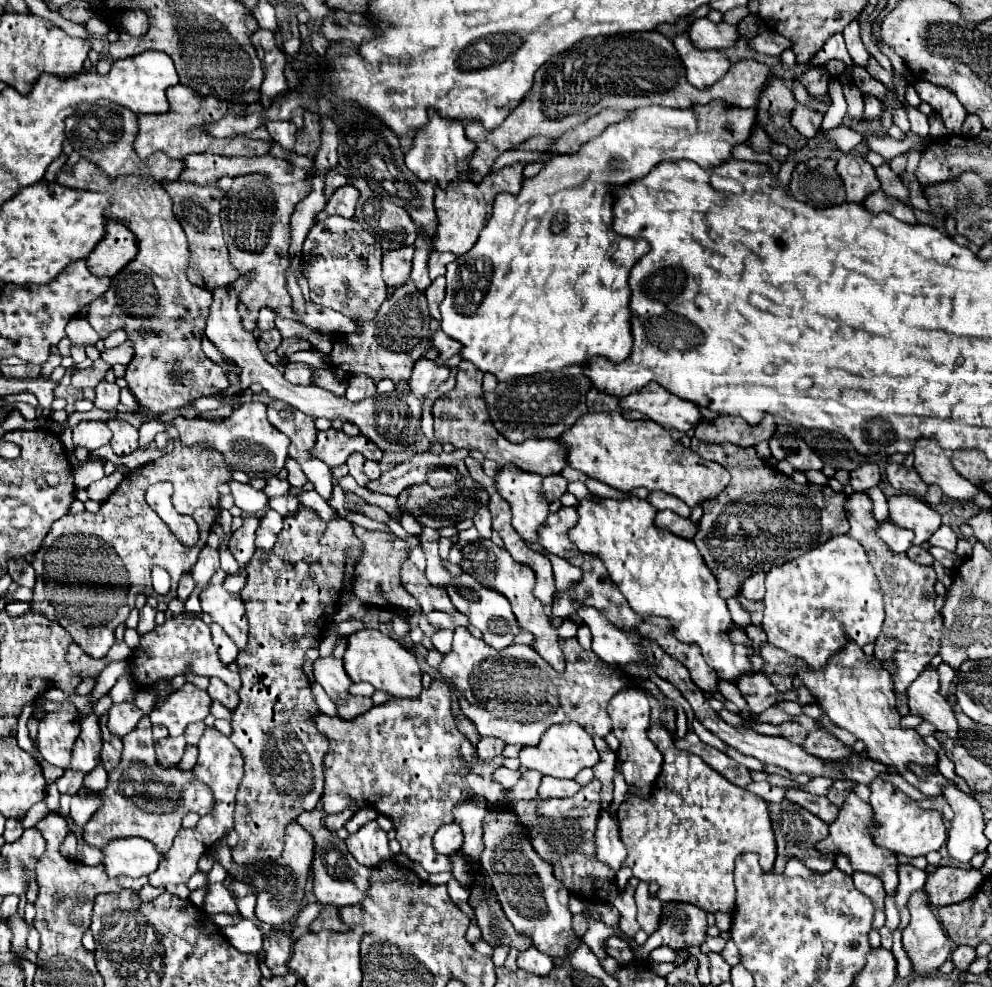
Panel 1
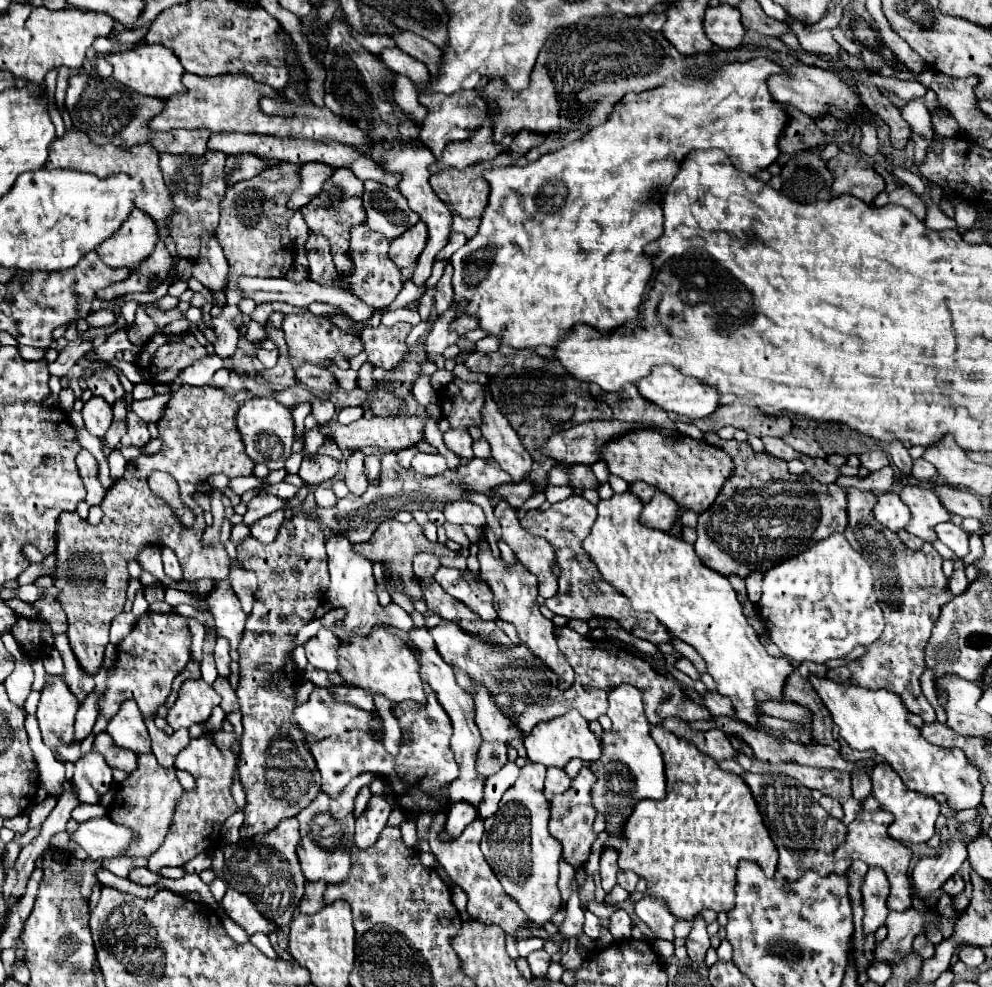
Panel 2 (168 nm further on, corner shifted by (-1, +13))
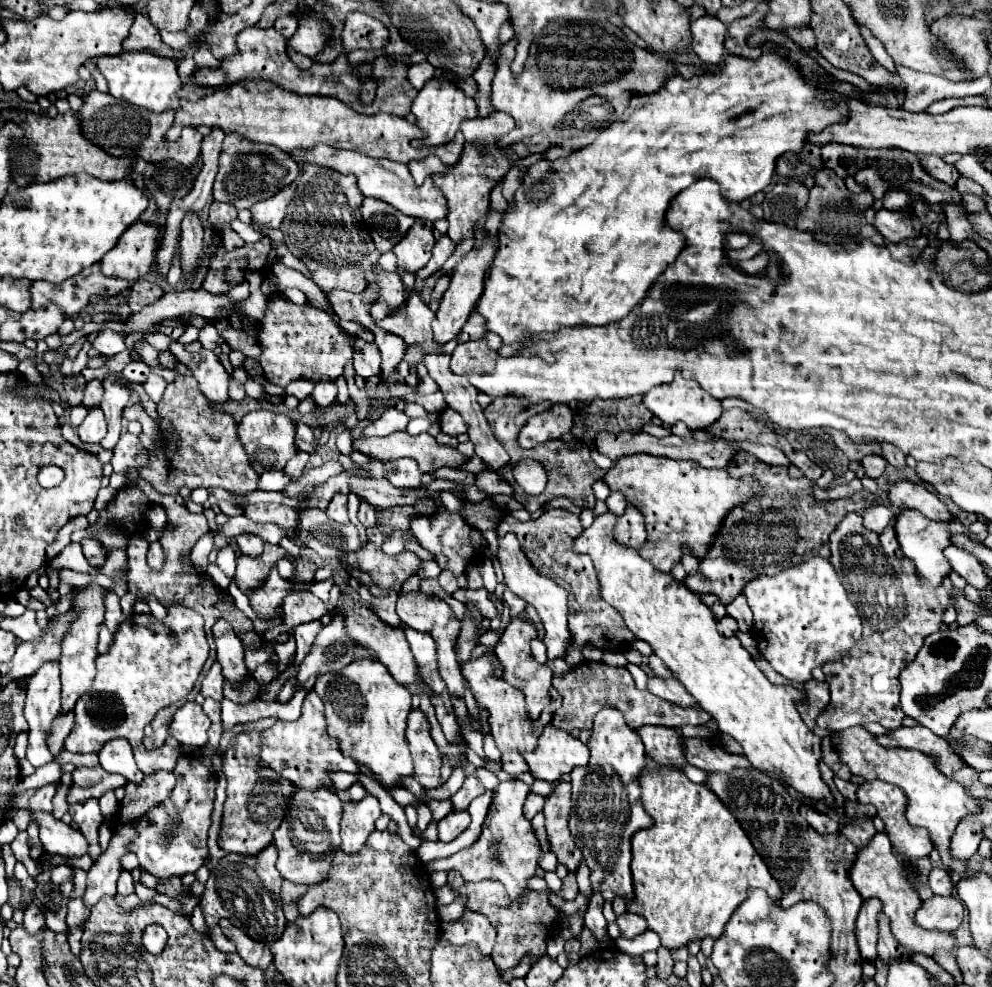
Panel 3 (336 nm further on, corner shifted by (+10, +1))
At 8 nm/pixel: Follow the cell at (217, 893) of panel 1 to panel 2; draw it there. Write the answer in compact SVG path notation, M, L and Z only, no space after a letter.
M227 889L221 907L225 909L227 917L237 923L239 927L245 929L245 933L251 937L255 933L269 933L275 931L275 925L269 923L259 911L257 907L251 903L251 899L247 899L247 895L237 893L233 889Z

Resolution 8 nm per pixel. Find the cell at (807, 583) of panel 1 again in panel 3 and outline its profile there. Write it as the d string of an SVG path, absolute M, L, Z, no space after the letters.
M810 557L808 561L790 565L776 575L760 575L748 581L742 593L746 595L748 605L754 613L754 633L764 639L764 643L758 643L758 651L786 679L798 683L808 681L814 667L824 667L830 661L840 661L862 637L862 619L848 599L848 591L840 583L840 577L830 559Z

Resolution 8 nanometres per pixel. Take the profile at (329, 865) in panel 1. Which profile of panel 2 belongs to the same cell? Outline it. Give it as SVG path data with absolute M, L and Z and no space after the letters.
M367 772L362 773L359 777L351 779L351 783L341 791L339 799L331 799L331 817L325 817L323 809L325 809L325 795L321 795L315 803L313 809L309 811L309 807L305 811L301 811L297 815L299 827L301 827L301 841L297 847L297 855L299 855L299 863L303 869L303 875L309 881L327 881L327 883L341 883L347 879L349 869L351 869L351 861L349 861L349 845L353 843L353 827L355 827L355 817L353 817L353 807L355 807L355 797L359 793L359 789L367 783L371 783L378 775Z

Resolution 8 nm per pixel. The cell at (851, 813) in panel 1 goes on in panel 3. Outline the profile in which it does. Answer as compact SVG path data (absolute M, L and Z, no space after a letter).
M876 833L862 849L858 849L856 859L848 871L848 877L864 899L878 897L882 901L882 911L890 919L890 929L892 929L894 937L904 945L908 955L924 953L924 955L932 957L932 951L936 951L936 947L944 947L946 951L952 949L952 945L954 945L952 935L936 935L936 931L920 931L916 927L916 923L912 923L912 915L914 915L916 907L920 907L922 901L920 901L916 889L912 887L912 883L908 881L902 865L894 857L892 845L890 845L890 839L886 833Z

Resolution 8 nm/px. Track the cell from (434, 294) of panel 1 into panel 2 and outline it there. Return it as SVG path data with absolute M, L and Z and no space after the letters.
M447 263L443 277L439 279L439 283L437 283L437 287L435 287L435 307L437 307L437 313L443 313L443 311L453 303L451 275L453 275L453 267Z

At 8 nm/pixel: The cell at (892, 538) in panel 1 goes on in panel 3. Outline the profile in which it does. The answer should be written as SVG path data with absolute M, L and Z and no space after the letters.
M872 505L864 511L864 527L874 531L874 533L882 533L888 523L894 519L894 511L886 505Z

